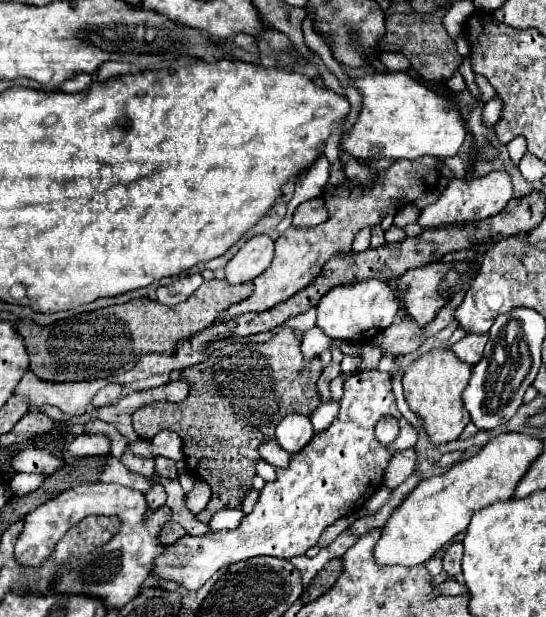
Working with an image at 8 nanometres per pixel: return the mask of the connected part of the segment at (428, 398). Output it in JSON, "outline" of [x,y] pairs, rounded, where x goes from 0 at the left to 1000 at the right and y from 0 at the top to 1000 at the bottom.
{"outline":[[[795,564],[758,583],[740,603],[740,642],[751,661],[777,681],[791,720],[810,720],[842,710],[846,697],[861,687],[861,674],[846,658],[846,632],[861,616],[864,593],[839,587],[824,564]]]}

